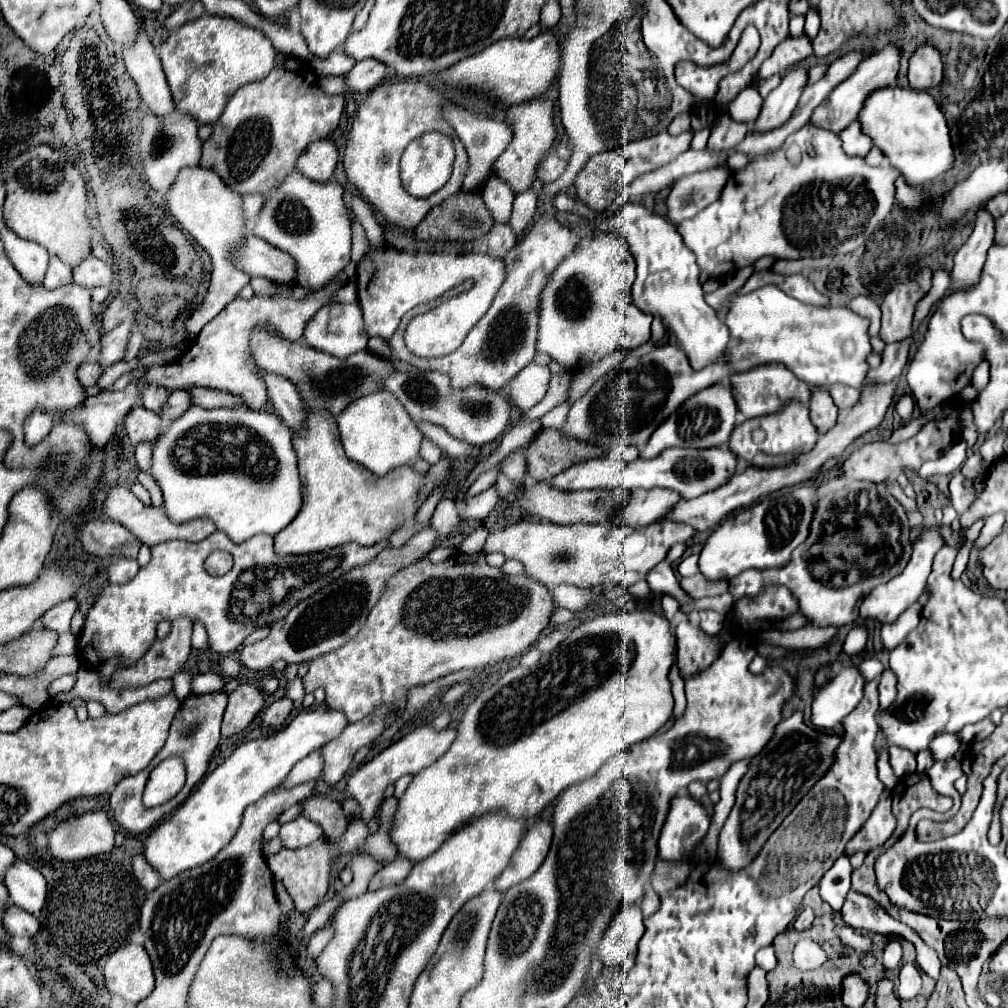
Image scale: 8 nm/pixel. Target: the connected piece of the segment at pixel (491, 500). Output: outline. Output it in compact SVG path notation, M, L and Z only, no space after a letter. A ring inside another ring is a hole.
M492 485L486 491L482 491L480 495L474 495L472 499L466 501L466 507L462 509L462 519L464 521L466 519L484 519L494 511L498 501L500 501L498 485Z

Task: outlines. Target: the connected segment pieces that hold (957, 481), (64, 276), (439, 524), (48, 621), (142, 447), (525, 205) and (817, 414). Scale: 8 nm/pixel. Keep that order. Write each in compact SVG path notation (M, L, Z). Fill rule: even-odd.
M956 471L952 475L950 481L950 501L954 505L954 509L958 511L958 515L962 515L964 511L968 511L968 507L974 501L974 489L972 489L972 481L966 481L960 471Z
M50 257L50 265L44 277L44 287L46 289L56 289L62 285L72 283L72 267L62 263L58 257Z
M442 497L434 515L432 515L432 527L442 537L448 537L448 535L454 535L460 529L460 523L462 523L462 519L458 515L458 509L456 509L454 501Z
M74 597L68 599L68 601L62 601L62 603L54 605L50 611L44 613L44 617L42 617L44 627L48 627L56 633L70 631L70 619L76 611L78 611L78 601Z
M140 443L136 447L136 461L138 461L140 471L144 471L144 473L150 471L150 465L152 465L152 447L150 447L150 443Z
M524 191L524 193L516 195L512 217L508 221L508 225L516 233L516 237L520 237L526 231L526 227L530 225L532 217L534 217L534 211L536 211L536 193Z
M812 389L810 419L812 419L814 427L818 429L818 433L826 433L828 429L832 429L836 425L836 417L838 417L838 407L834 405L828 391Z

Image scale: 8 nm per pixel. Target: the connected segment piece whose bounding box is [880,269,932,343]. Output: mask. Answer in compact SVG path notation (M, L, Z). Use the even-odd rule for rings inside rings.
M922 269L908 283L898 283L890 289L882 303L882 329L880 337L890 343L910 335L910 323L914 315L914 305L930 289L932 271Z

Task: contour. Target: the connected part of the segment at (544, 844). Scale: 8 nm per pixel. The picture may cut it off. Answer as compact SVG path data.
M538 819L532 827L528 827L510 865L494 881L494 887L500 893L506 893L512 885L518 885L520 881L528 879L546 859L550 843L552 843L552 825L546 819Z

